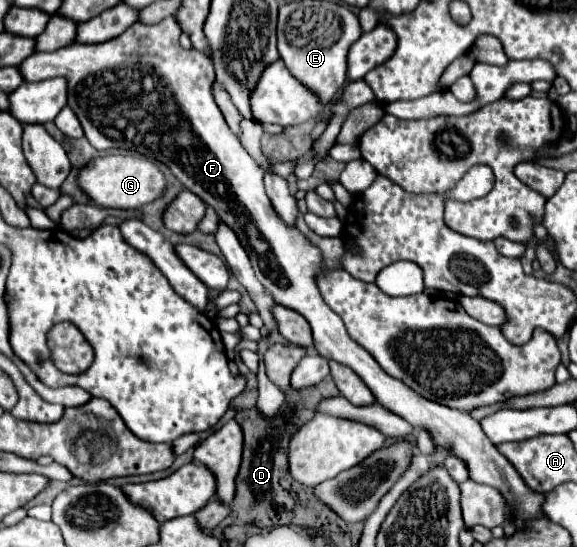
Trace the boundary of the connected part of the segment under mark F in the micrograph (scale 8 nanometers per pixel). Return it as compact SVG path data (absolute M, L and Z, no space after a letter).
M168 17L156 25L134 23L122 35L106 43L98 43L98 45L72 43L68 47L62 47L60 51L32 53L28 59L24 59L24 63L20 63L20 71L24 73L26 81L44 81L48 77L64 77L68 81L68 105L74 109L76 117L80 119L84 135L94 149L98 151L128 149L128 151L138 151L150 159L158 159L160 163L164 163L186 189L198 195L204 203L212 205L218 217L228 227L232 227L232 231L236 233L236 237L240 239L242 247L246 249L252 261L252 269L256 277L260 279L260 283L264 283L266 291L276 299L278 305L298 311L310 323L312 335L314 335L314 347L318 349L322 357L334 359L350 367L368 385L368 389L374 393L380 405L384 405L388 411L406 419L414 429L426 429L438 447L450 451L454 457L464 461L464 465L468 467L470 479L474 483L496 487L506 501L506 513L512 519L516 519L518 525L524 525L532 519L544 519L546 517L542 511L542 505L546 501L544 495L526 487L524 479L514 469L514 465L502 453L498 453L496 445L488 443L488 437L484 435L478 421L474 421L464 411L450 409L446 405L440 405L440 403L434 403L422 397L420 393L406 387L400 379L392 379L364 347L360 347L356 341L350 339L340 315L336 315L326 305L326 301L322 299L320 287L318 287L318 277L326 271L326 261L322 257L322 251L316 245L312 245L312 241L296 225L288 225L276 213L276 209L272 207L264 191L264 183L262 183L264 171L244 151L244 147L240 145L240 139L230 131L230 127L224 121L222 111L214 103L214 97L212 97L214 67L212 67L210 57L204 55L202 51L182 49L178 39L180 39L180 27L174 21L174 17Z

